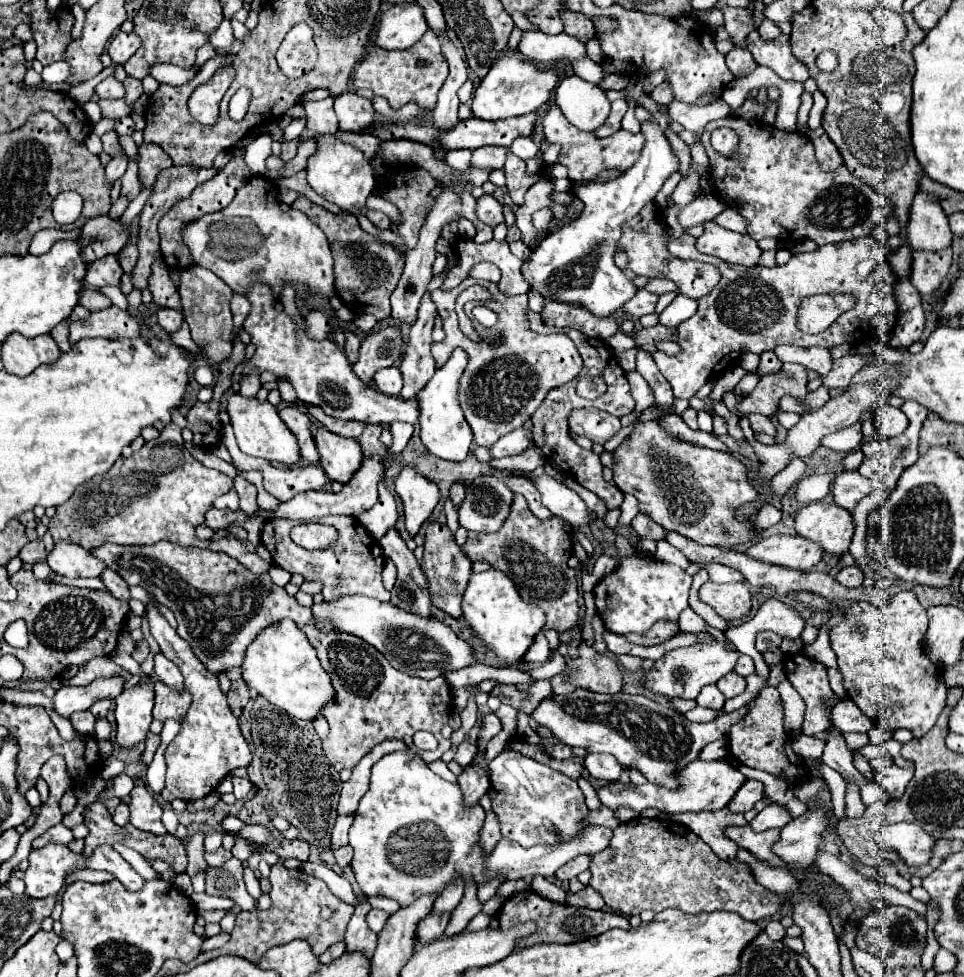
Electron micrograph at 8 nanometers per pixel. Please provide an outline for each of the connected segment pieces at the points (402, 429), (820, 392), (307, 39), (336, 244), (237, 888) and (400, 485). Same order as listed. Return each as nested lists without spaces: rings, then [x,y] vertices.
[[[392,422],[390,424],[390,432],[394,436],[394,442],[392,442],[392,446],[388,446],[388,456],[400,454],[406,448],[406,444],[412,436],[412,430],[414,430],[412,424],[406,424],[406,422]]]
[[[820,386],[816,392],[808,392],[806,398],[802,398],[802,404],[806,406],[806,412],[808,412],[808,410],[818,410],[820,406],[824,406],[826,400],[830,400],[828,388]]]
[[[306,24],[292,26],[276,52],[276,60],[282,72],[292,78],[300,78],[304,72],[314,68],[318,62],[318,50],[312,30]]]
[[[298,196],[292,208],[302,210],[308,218],[312,218],[326,234],[332,256],[334,256],[334,272],[336,272],[336,290],[344,306],[348,306],[354,314],[374,314],[378,320],[390,316],[390,294],[396,288],[396,282],[404,268],[404,258],[396,254],[394,246],[384,244],[376,236],[364,232],[354,214],[332,214],[322,206],[312,204],[306,196]]]
[[[230,858],[222,868],[206,870],[206,894],[232,898],[236,906],[242,910],[252,910],[256,900],[248,894],[244,878],[242,878],[242,862],[238,858]]]
[[[404,468],[396,480],[396,492],[404,504],[404,526],[414,538],[438,504],[438,486],[412,468]]]

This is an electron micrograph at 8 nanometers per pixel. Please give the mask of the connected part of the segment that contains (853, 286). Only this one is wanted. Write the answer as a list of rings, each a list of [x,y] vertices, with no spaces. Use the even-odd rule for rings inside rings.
[[[684,234],[676,242],[670,242],[668,250],[682,260],[700,260],[718,266],[722,278],[710,294],[698,300],[696,314],[678,326],[682,354],[668,356],[664,352],[654,352],[658,370],[674,388],[676,398],[692,398],[710,376],[724,372],[730,362],[736,362],[746,352],[760,354],[764,350],[774,350],[780,344],[822,346],[828,350],[838,344],[858,344],[866,338],[866,332],[878,314],[898,314],[898,302],[894,296],[898,276],[892,272],[888,260],[884,270],[886,256],[874,236],[824,244],[816,252],[796,254],[788,264],[774,268],[732,266],[720,258],[700,254],[694,248],[694,242],[692,236]],[[816,294],[850,294],[856,298],[856,304],[840,314],[824,334],[804,334],[796,326],[796,310],[804,298]]]

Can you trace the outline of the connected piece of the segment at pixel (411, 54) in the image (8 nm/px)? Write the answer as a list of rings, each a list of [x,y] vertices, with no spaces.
[[[428,30],[420,38],[420,42],[416,42],[412,48],[406,50],[380,50],[378,46],[372,46],[366,58],[356,66],[352,82],[356,88],[370,88],[376,96],[386,98],[394,110],[402,108],[412,100],[422,108],[434,108],[436,94],[442,88],[446,76],[448,64],[442,54],[440,42],[436,34]]]

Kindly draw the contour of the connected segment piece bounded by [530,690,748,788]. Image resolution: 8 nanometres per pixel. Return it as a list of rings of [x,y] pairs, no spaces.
[[[574,690],[570,696],[548,696],[530,714],[538,726],[550,728],[566,746],[588,748],[590,752],[604,752],[616,756],[622,766],[638,768],[650,782],[666,788],[676,786],[674,772],[696,760],[698,752],[712,740],[724,738],[732,724],[744,718],[748,710],[740,708],[724,714],[708,724],[694,724],[668,704],[658,704],[646,696],[632,694],[592,694],[590,690]]]

